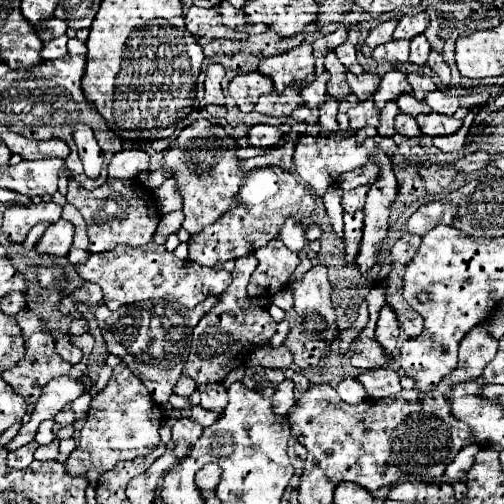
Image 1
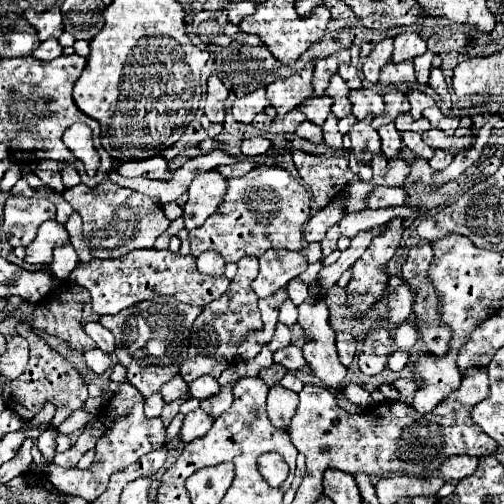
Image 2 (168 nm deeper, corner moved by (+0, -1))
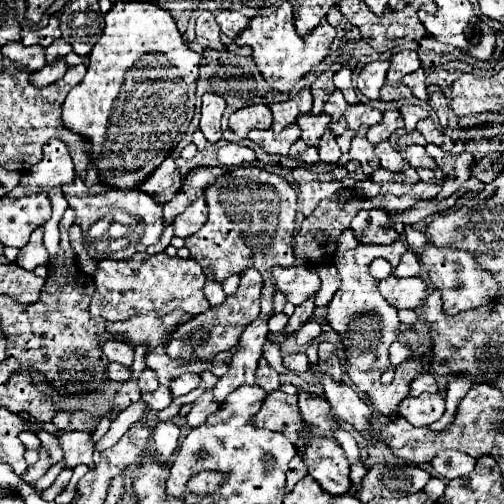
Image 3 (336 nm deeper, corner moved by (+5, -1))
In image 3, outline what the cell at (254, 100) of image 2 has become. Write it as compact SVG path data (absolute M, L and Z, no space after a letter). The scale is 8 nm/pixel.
M250 105L230 115L230 129L238 137L246 137L250 129L270 129L272 113L266 105Z

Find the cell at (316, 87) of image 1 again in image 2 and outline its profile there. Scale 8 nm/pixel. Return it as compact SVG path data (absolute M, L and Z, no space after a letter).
M311 97L299 109L305 113L307 121L311 121L315 125L323 125L325 119L327 119L327 115L331 113L331 105L333 105L331 97Z

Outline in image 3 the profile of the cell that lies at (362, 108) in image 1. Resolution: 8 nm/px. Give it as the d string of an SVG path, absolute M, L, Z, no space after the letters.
M366 125L360 127L356 133L356 137L352 139L352 145L350 145L350 151L348 151L348 153L350 153L350 157L352 157L354 161L360 163L362 171L364 171L366 175L370 175L370 173L374 173L374 171L380 167L380 159L376 157L374 147L372 147L372 143L367 139L367 131L368 127L366 127Z

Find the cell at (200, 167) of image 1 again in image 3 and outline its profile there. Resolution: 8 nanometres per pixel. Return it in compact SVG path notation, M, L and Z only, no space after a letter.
M198 197L194 203L190 203L186 207L184 213L180 213L176 219L174 219L174 233L178 237L190 237L192 233L196 233L204 221L208 217L208 205L206 205L206 199L204 197Z

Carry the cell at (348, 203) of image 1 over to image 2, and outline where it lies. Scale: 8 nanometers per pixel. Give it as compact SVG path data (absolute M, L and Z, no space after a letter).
M377 187L369 199L369 209L381 209L381 207L395 207L405 203L405 189L403 187Z

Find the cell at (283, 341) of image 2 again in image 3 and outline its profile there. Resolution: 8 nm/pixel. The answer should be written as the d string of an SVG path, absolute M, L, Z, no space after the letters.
M266 341L264 343L264 357L270 361L270 365L278 371L278 373L286 373L284 365L282 365L282 355L280 355L280 343L274 341Z

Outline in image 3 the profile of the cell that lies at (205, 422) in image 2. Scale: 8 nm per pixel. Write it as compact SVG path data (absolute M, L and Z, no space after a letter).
M204 391L204 393L202 393L202 397L194 401L194 405L192 405L190 413L186 415L188 427L190 427L190 429L200 427L200 425L206 421L206 417L208 417L208 415L212 415L214 411L218 411L218 405L216 405L216 401L214 401L212 393L210 393L210 391Z

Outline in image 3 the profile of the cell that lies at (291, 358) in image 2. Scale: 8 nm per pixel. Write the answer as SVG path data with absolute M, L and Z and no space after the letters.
M290 353L284 357L282 365L290 371L304 373L304 371L308 371L308 357L306 357L306 353Z

